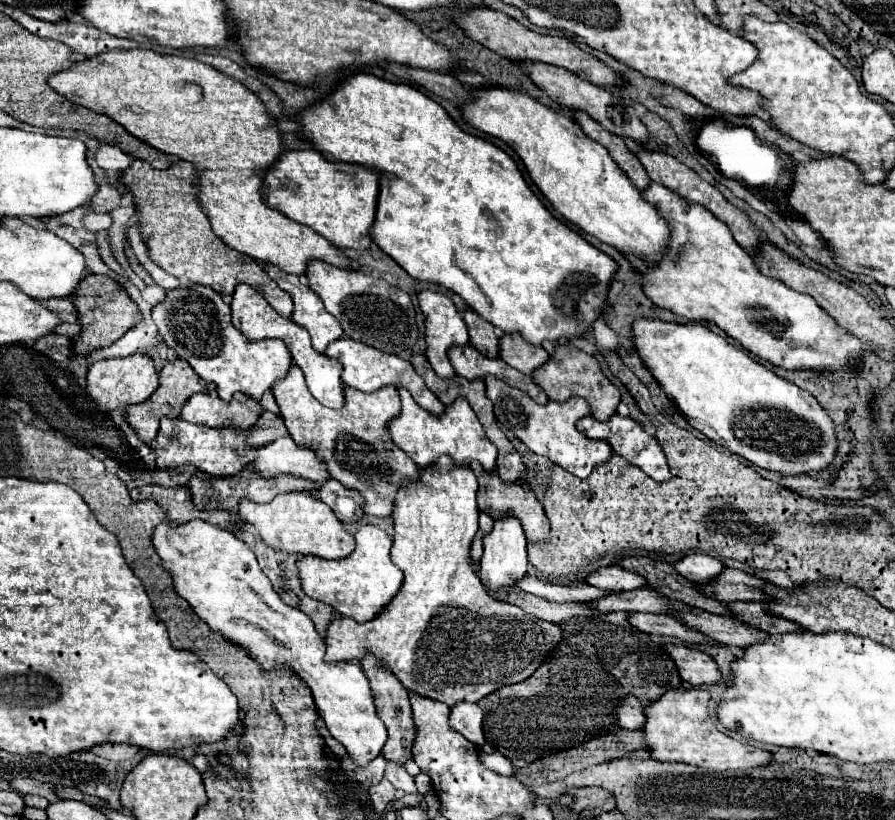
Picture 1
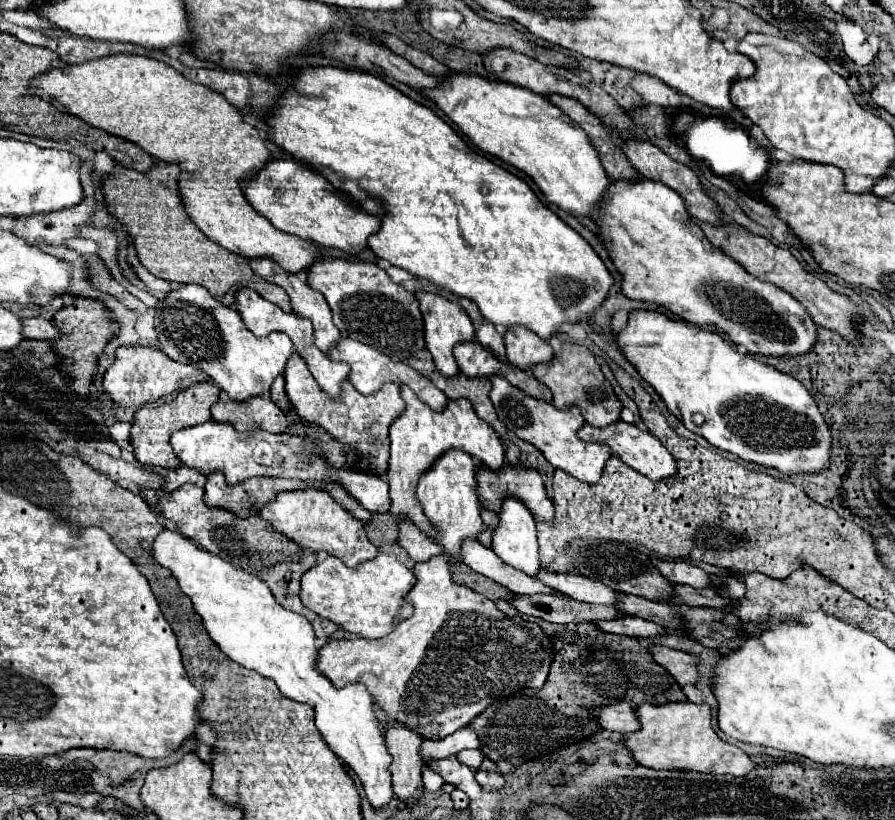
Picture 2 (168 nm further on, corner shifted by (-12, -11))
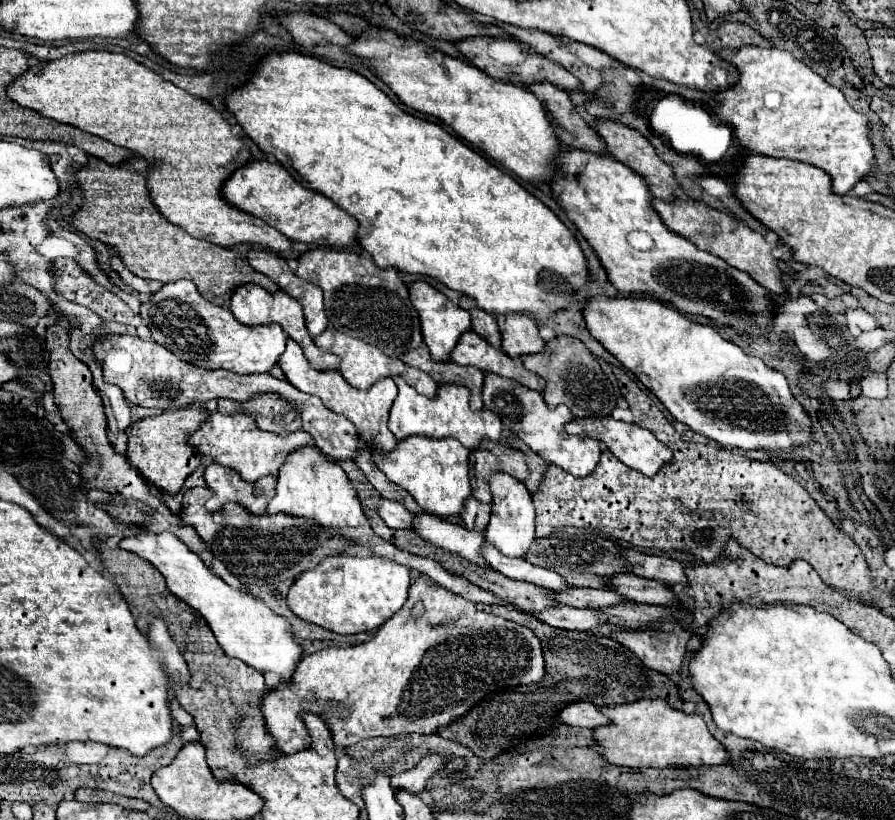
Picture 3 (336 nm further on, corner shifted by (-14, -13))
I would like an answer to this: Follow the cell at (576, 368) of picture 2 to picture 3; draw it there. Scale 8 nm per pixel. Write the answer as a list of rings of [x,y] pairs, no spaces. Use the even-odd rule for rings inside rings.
[[[559,335],[545,343],[545,349],[535,355],[523,355],[523,365],[531,369],[533,373],[541,375],[545,379],[543,389],[543,401],[549,409],[555,409],[557,405],[567,405],[575,417],[607,417],[615,409],[615,395],[613,385],[601,371],[597,359],[591,355],[591,351],[575,337]]]

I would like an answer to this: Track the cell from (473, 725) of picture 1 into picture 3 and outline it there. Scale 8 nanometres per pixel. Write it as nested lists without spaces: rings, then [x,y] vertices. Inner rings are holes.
[[[429,755],[429,757],[423,757],[421,763],[411,769],[411,771],[405,771],[405,773],[399,773],[399,775],[393,775],[391,777],[391,787],[393,791],[395,789],[401,789],[401,791],[409,791],[409,793],[415,793],[415,795],[421,795],[425,791],[425,785],[427,785],[427,779],[439,771],[439,767],[447,761],[447,757],[443,755]]]

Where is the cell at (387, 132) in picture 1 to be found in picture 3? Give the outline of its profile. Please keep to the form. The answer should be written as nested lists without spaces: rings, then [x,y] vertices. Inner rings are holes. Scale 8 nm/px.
[[[295,51],[269,53],[261,59],[261,63],[257,63],[253,75],[247,77],[247,81],[241,87],[237,87],[225,95],[225,109],[237,119],[237,123],[243,127],[245,135],[249,139],[253,139],[263,153],[273,155],[287,171],[299,173],[303,187],[323,193],[335,205],[339,205],[343,211],[347,211],[349,215],[353,215],[359,221],[357,241],[373,257],[375,265],[381,269],[395,267],[405,273],[435,277],[441,283],[445,283],[449,289],[455,289],[467,297],[473,297],[479,303],[479,307],[491,315],[523,313],[533,319],[537,319],[537,317],[547,319],[555,311],[565,309],[571,303],[571,299],[569,299],[571,293],[581,291],[583,287],[589,287],[589,275],[587,275],[583,251],[581,251],[577,239],[571,235],[571,231],[557,219],[557,215],[549,207],[545,207],[537,197],[533,197],[529,191],[525,191],[507,173],[503,173],[501,169],[491,165],[485,157],[475,153],[471,147],[461,143],[457,137],[449,135],[443,127],[405,113],[383,91],[379,91],[369,79],[365,79],[363,75],[359,75],[351,69],[337,69],[333,65],[327,65],[327,63],[315,59],[315,57],[301,55]]]

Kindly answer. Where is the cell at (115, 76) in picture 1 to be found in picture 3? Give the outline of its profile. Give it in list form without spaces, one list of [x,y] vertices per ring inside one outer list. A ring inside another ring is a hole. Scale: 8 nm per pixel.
[[[79,51],[29,67],[7,87],[9,99],[55,121],[103,137],[149,163],[147,189],[163,217],[195,239],[221,247],[259,243],[275,253],[289,253],[291,241],[263,219],[227,207],[221,195],[225,179],[249,161],[249,149],[231,135],[231,125],[213,105],[165,81],[123,53]]]

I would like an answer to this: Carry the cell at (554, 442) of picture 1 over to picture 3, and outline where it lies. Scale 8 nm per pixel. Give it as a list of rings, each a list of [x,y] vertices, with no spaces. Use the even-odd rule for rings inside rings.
[[[485,373],[481,397],[485,409],[491,409],[495,415],[499,415],[503,425],[507,425],[531,451],[535,451],[547,463],[553,463],[575,477],[587,477],[599,463],[601,457],[599,441],[589,437],[573,437],[565,431],[565,423],[573,419],[571,411],[565,405],[559,405],[557,409],[549,409],[543,403],[541,393],[523,387],[513,379],[499,377],[495,373]]]

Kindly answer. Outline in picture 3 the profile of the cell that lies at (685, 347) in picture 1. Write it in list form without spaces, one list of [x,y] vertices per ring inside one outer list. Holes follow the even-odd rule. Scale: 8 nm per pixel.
[[[591,297],[583,305],[583,319],[589,333],[621,361],[681,423],[693,431],[715,439],[721,447],[741,449],[793,449],[811,441],[811,421],[801,403],[791,395],[783,373],[767,367],[759,357],[751,357],[731,341],[725,341],[713,327],[689,321],[675,307],[653,297]]]

